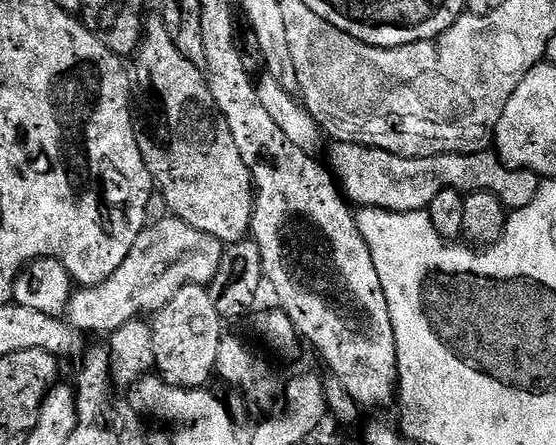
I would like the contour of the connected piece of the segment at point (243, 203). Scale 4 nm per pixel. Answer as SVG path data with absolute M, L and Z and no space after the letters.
M151 22L147 26L147 35L143 38L143 43L139 46L139 59L135 62L135 70L133 66L133 74L143 86L151 86L151 90L155 93L155 98L159 101L159 127L155 130L155 135L151 138L151 146L149 144L143 146L143 158L147 161L147 167L151 173L152 179L163 189L163 198L167 201L167 206L174 217L185 220L185 224L193 224L193 228L201 228L201 232L209 232L209 236L213 236L218 242L230 244L232 242L242 242L251 233L251 217L255 211L255 188L251 180L251 168L248 162L241 160L241 152L237 152L237 140L233 140L233 132L229 132L229 124L225 124L225 116L221 116L221 112L217 108L217 100L213 100L213 92L209 92L209 84L207 76L202 69L191 58L183 55L181 47L175 43L175 38L171 35L171 30L163 22Z

